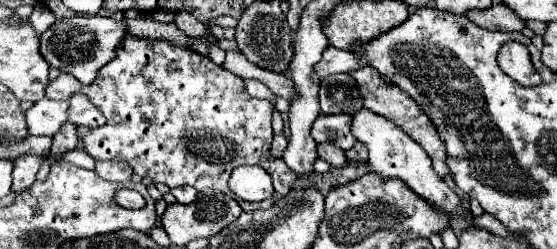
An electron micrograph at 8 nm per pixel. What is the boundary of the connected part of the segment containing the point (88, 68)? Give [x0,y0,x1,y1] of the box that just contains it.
[41,16,125,84]

